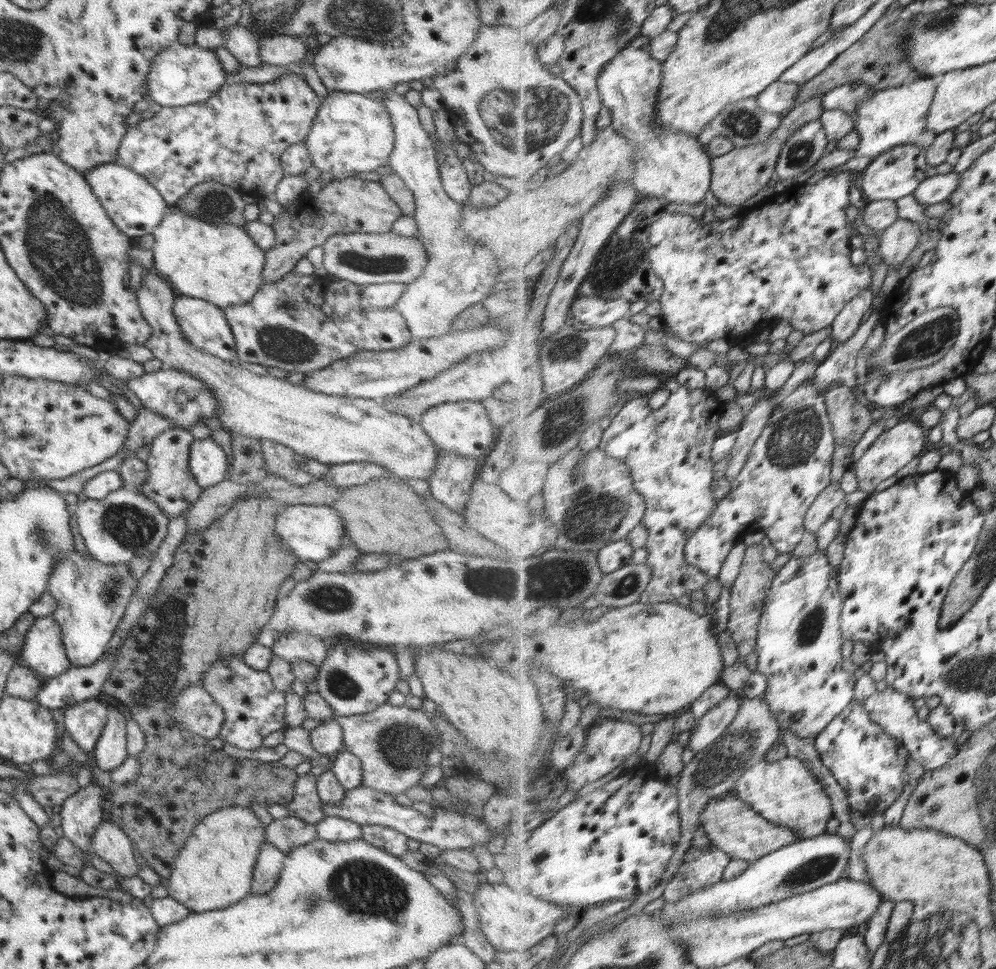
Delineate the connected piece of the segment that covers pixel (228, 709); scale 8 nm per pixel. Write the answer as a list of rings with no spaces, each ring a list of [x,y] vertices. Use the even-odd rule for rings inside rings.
[[[226,656],[216,660],[203,674],[203,689],[222,707],[225,721],[222,724],[219,738],[225,743],[256,750],[263,746],[262,740],[278,730],[286,730],[284,726],[285,694],[277,689],[271,676],[266,671],[254,670],[240,658]]]

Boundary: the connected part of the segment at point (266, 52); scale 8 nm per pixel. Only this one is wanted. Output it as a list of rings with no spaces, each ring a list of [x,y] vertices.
[[[272,34],[259,40],[259,57],[263,64],[286,66],[301,62],[309,54],[308,48],[295,34]]]

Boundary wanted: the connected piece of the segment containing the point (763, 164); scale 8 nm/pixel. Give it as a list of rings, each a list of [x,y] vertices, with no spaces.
[[[825,94],[810,99],[810,101],[797,106],[788,117],[784,117],[782,126],[774,132],[774,136],[762,144],[754,144],[748,148],[736,148],[729,154],[720,158],[713,159],[714,180],[712,192],[727,205],[740,207],[746,200],[754,198],[756,194],[764,191],[770,183],[773,182],[774,176],[777,175],[778,161],[781,160],[782,151],[790,137],[802,129],[804,124],[821,119],[825,114],[824,109]]]

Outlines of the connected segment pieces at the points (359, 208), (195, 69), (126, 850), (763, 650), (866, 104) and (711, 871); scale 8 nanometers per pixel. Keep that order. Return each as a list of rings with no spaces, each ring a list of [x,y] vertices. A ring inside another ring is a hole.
[[[358,178],[334,180],[321,187],[319,193],[303,192],[304,196],[298,197],[291,205],[283,206],[282,212],[274,219],[271,227],[275,233],[276,246],[265,252],[265,265],[263,268],[263,283],[279,281],[298,264],[299,260],[306,257],[308,251],[314,247],[322,247],[326,240],[334,234],[386,234],[391,232],[393,222],[403,212],[382,188],[381,183],[370,182]]]
[[[179,42],[166,47],[153,58],[147,76],[150,103],[158,103],[161,107],[180,107],[194,103],[206,102],[208,98],[226,84],[225,70],[215,57],[214,51],[196,44],[184,45]]]
[[[102,821],[91,836],[90,852],[106,861],[120,877],[138,876],[140,870],[132,852],[133,843],[121,828]]]
[[[818,551],[812,557],[793,557],[777,573],[759,630],[756,653],[759,657],[758,671],[768,678],[768,687],[763,697],[768,701],[774,716],[778,718],[781,728],[794,731],[801,738],[820,737],[820,734],[855,701],[859,679],[842,666],[842,650],[846,650],[846,635],[842,630],[846,596],[841,594],[839,569],[832,567],[826,551]],[[798,712],[804,714],[796,721],[794,717]]]
[[[944,74],[936,77],[916,77],[898,88],[878,91],[868,100],[858,102],[858,126],[861,144],[856,150],[858,157],[873,159],[893,150],[896,146],[914,144],[924,147],[926,151],[935,144],[939,134],[928,129],[930,108],[934,105],[937,90],[940,88]]]
[[[715,843],[711,849],[689,848],[678,875],[668,884],[663,892],[663,902],[678,902],[695,892],[702,892],[725,879],[728,866],[734,856],[720,850]]]

